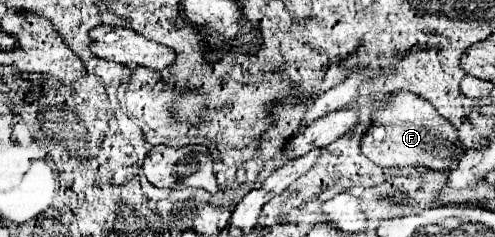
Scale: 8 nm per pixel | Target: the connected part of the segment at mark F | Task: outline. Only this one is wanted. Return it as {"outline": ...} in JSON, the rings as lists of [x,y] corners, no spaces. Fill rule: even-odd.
{"outline":[[[398,90],[396,94],[382,96],[384,104],[374,108],[372,124],[360,140],[362,154],[374,164],[386,166],[426,166],[430,170],[448,170],[456,162],[456,154],[462,152],[462,142],[456,128],[444,120],[430,102],[408,92]]]}

